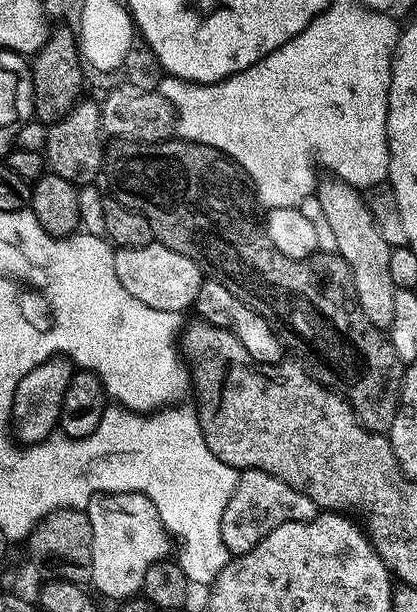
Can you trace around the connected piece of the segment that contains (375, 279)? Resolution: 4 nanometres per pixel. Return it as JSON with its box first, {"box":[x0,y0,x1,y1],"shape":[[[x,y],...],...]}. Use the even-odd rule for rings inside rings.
{"box":[317,176,396,330],"shape":[[[327,176],[320,185],[318,182],[317,196],[321,211],[325,211],[329,228],[337,238],[335,252],[345,259],[353,275],[357,303],[361,311],[365,311],[365,319],[369,319],[369,323],[373,323],[378,329],[390,330],[393,323],[393,295],[396,290],[393,278],[389,276],[389,255],[392,246],[387,245],[385,239],[381,239],[381,231],[377,231],[377,223],[364,194],[340,177]]]}

